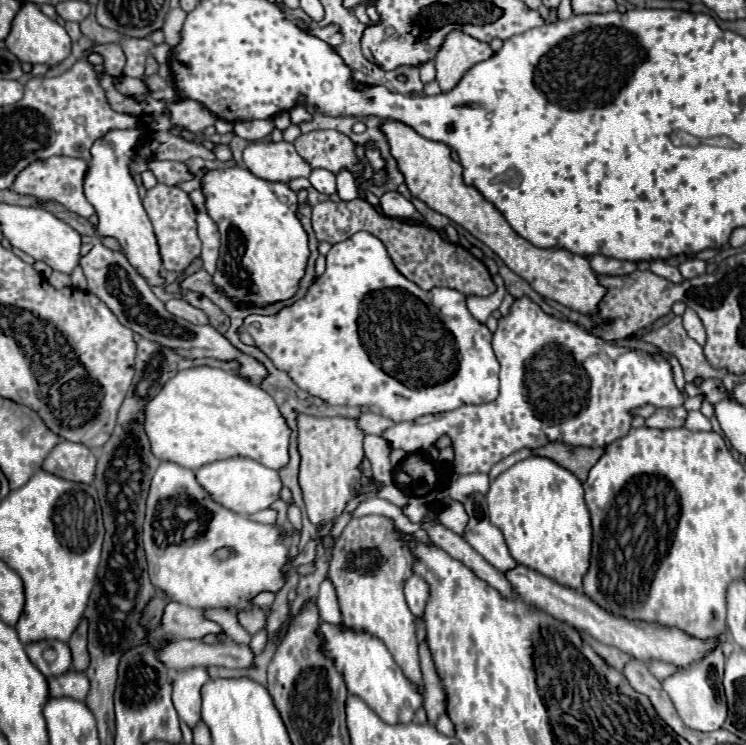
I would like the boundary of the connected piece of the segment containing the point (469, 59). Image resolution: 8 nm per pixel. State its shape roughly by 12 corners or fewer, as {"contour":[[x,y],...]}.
{"contour":[[464,32],[448,34],[440,48],[436,80],[452,90],[492,48]]}

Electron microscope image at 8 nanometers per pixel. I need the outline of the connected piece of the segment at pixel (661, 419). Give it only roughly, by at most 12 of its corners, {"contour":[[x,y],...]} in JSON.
{"contour":[[684,406],[658,408],[646,420],[650,428],[680,428]]}

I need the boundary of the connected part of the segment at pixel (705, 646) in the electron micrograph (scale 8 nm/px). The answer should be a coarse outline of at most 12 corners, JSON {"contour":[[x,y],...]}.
{"contour":[[518,564],[516,596],[636,660],[688,666],[716,646],[618,618]]}

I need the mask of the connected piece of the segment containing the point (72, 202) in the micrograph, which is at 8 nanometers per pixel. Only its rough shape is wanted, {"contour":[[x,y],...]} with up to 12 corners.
{"contour":[[52,156],[24,168],[12,190],[90,218],[88,164]]}

